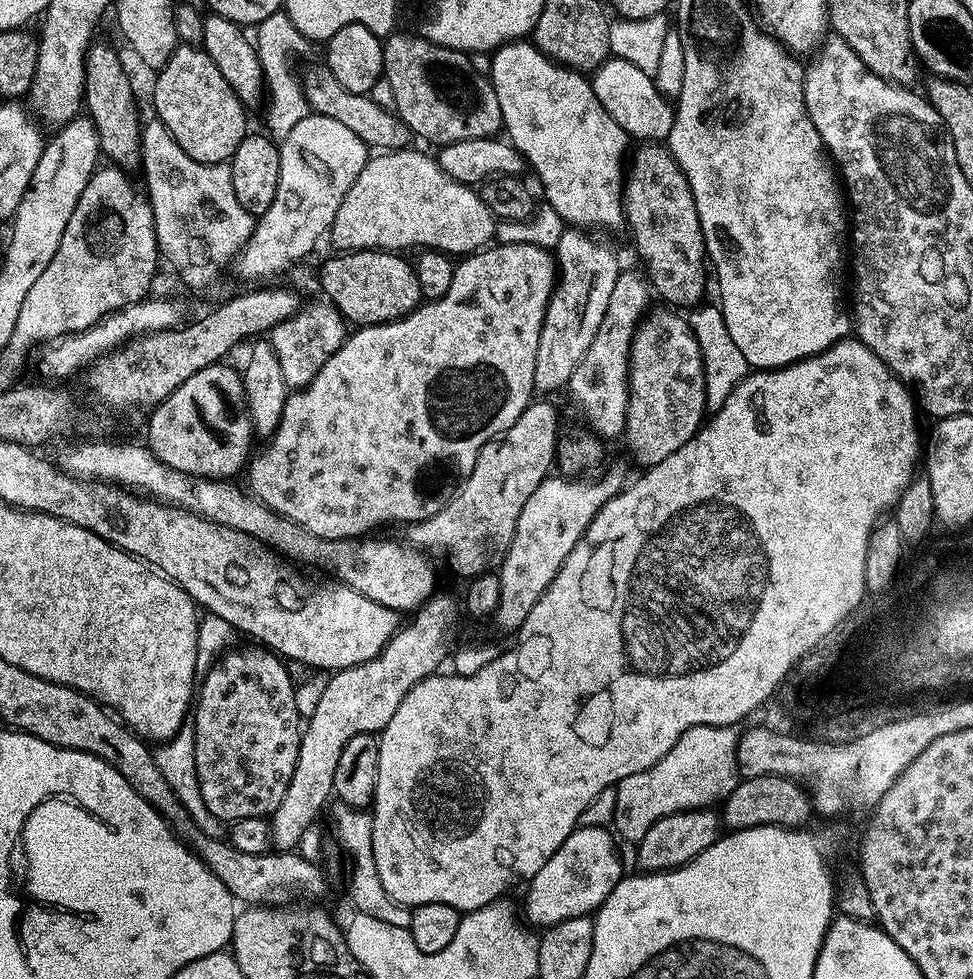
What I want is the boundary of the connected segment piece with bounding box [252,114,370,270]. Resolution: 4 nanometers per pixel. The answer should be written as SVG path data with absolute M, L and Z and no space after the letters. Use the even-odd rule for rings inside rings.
M315 114L302 118L302 122L298 122L298 126L290 130L290 134L282 137L278 147L280 149L278 194L270 210L266 210L263 216L255 221L252 234L268 236L264 244L268 244L270 248L264 248L264 256L252 256L252 264L256 264L256 260L264 260L264 268L268 268L268 264L279 264L284 270L295 262L303 261L303 256L315 246L316 239L331 229L338 214L338 206L342 206L342 198L346 198L350 186L354 186L354 178L362 174L362 166L366 166L366 162L370 159L370 149L362 142L362 138L358 138L358 134L354 134L354 130L342 126L342 122L334 122L334 118ZM292 204L308 204L308 216L304 216L304 208L292 208Z

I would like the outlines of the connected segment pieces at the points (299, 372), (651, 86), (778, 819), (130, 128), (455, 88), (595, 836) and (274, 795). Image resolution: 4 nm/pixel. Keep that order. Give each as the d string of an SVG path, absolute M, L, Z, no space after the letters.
M320 298L317 304L305 303L292 317L272 327L270 339L274 346L274 354L278 354L282 378L286 378L289 389L303 390L308 387L318 370L322 370L324 363L344 344L344 327L344 315L324 298Z
M609 58L601 68L591 73L590 79L594 94L598 94L598 102L606 106L606 114L610 114L610 118L614 118L614 122L618 122L633 141L667 141L676 113L669 97L656 89L653 77L638 70L638 66L630 66L630 62Z
M755 776L749 780L741 779L733 792L722 801L722 824L725 829L739 830L742 828L761 828L774 825L776 828L799 829L813 815L812 801L808 799L807 791L797 781L788 780L785 776Z
M111 43L88 45L88 53L84 59L84 102L87 119L92 121L94 130L98 134L101 153L117 168L131 170L139 169L140 135L142 121L138 111L138 103L131 93L129 79L118 60Z
M393 31L383 41L383 79L386 84L388 80L392 91L391 103L396 115L413 137L421 136L435 146L495 137L504 127L498 94L494 94L491 79L477 72L473 57L436 44L423 34L411 36L400 31Z
M577 827L528 882L522 916L529 925L549 928L566 918L595 913L624 877L617 841L609 829Z
M263 646L251 647L233 647L225 651L203 673L194 700L196 720L190 724L194 736L194 770L198 770L202 802L214 818L225 822L255 816L271 817L272 812L278 810L282 798L286 798L290 778L294 778L294 766L298 762L302 718L300 722L296 688L292 685L288 666L275 652Z

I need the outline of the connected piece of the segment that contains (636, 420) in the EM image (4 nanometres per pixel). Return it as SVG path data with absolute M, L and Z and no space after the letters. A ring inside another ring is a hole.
M660 309L649 311L636 328L628 359L628 409L623 439L638 463L653 468L662 458L670 458L674 450L682 450L702 427L706 413L706 382L704 381L702 350L687 319L679 311Z

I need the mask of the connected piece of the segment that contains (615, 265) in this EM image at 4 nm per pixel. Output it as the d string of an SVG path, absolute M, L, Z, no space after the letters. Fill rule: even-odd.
M571 226L565 227L562 238L554 250L558 265L556 289L552 291L550 302L546 306L546 314L542 322L542 330L538 338L538 354L534 358L534 389L537 393L556 392L567 389L574 370L578 370L578 362L586 358L586 350L590 350L590 342L594 342L598 334L598 326L602 326L602 318L606 318L606 306L610 306L610 294L614 291L614 282L618 282L622 265L616 252L608 244L595 240L593 233Z

